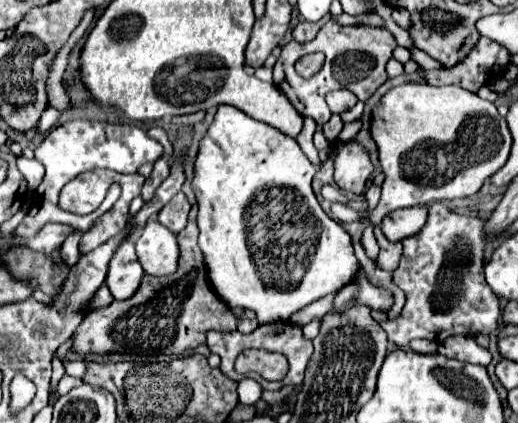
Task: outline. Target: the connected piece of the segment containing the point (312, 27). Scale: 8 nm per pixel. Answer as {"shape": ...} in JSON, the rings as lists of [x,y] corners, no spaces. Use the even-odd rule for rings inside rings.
{"shape":[[[330,16],[318,20],[318,22],[300,22],[300,24],[294,28],[294,32],[292,32],[294,40],[296,40],[296,42],[308,42],[308,40],[312,40],[328,20],[330,20]]]}

